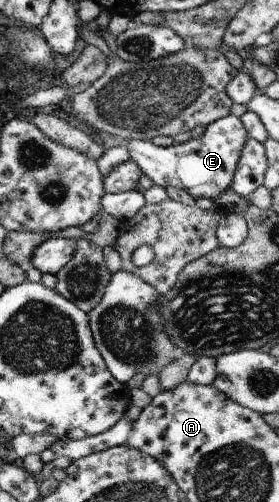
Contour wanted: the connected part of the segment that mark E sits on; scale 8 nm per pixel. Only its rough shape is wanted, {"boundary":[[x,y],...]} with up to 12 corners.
{"boundary":[[231,114],[200,137],[125,145],[154,185],[211,200],[231,187],[249,138]]}

